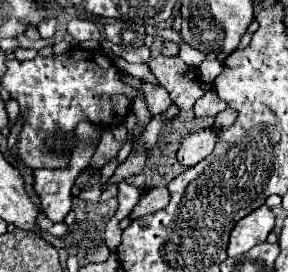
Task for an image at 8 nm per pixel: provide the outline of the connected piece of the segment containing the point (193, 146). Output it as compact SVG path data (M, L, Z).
M208 127L208 129L194 129L188 131L182 137L180 149L177 152L177 159L184 167L194 167L196 163L200 163L202 159L206 159L216 145L216 133Z

